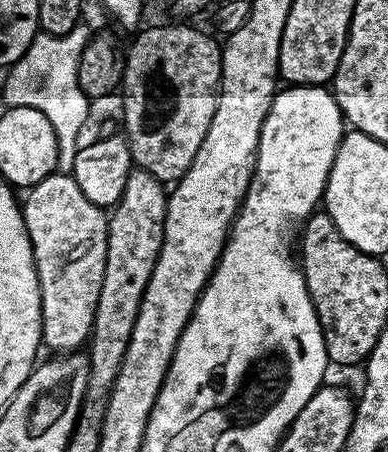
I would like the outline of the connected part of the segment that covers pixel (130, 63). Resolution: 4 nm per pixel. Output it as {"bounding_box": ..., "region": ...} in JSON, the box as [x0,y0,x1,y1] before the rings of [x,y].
{"bounding_box":[121,21,222,185],"region":[[[177,21],[170,27],[149,27],[146,31],[138,30],[137,36],[133,39],[133,44],[124,52],[123,78],[121,92],[123,91],[123,117],[121,116],[121,125],[123,136],[129,143],[132,162],[140,170],[149,171],[151,177],[155,177],[163,185],[172,185],[191,169],[191,161],[195,161],[195,153],[199,153],[199,145],[203,145],[203,137],[207,137],[207,129],[211,126],[211,117],[215,117],[215,105],[217,97],[221,90],[221,49],[222,44],[216,43],[209,35],[204,35],[197,27],[188,27],[188,22]]]}

